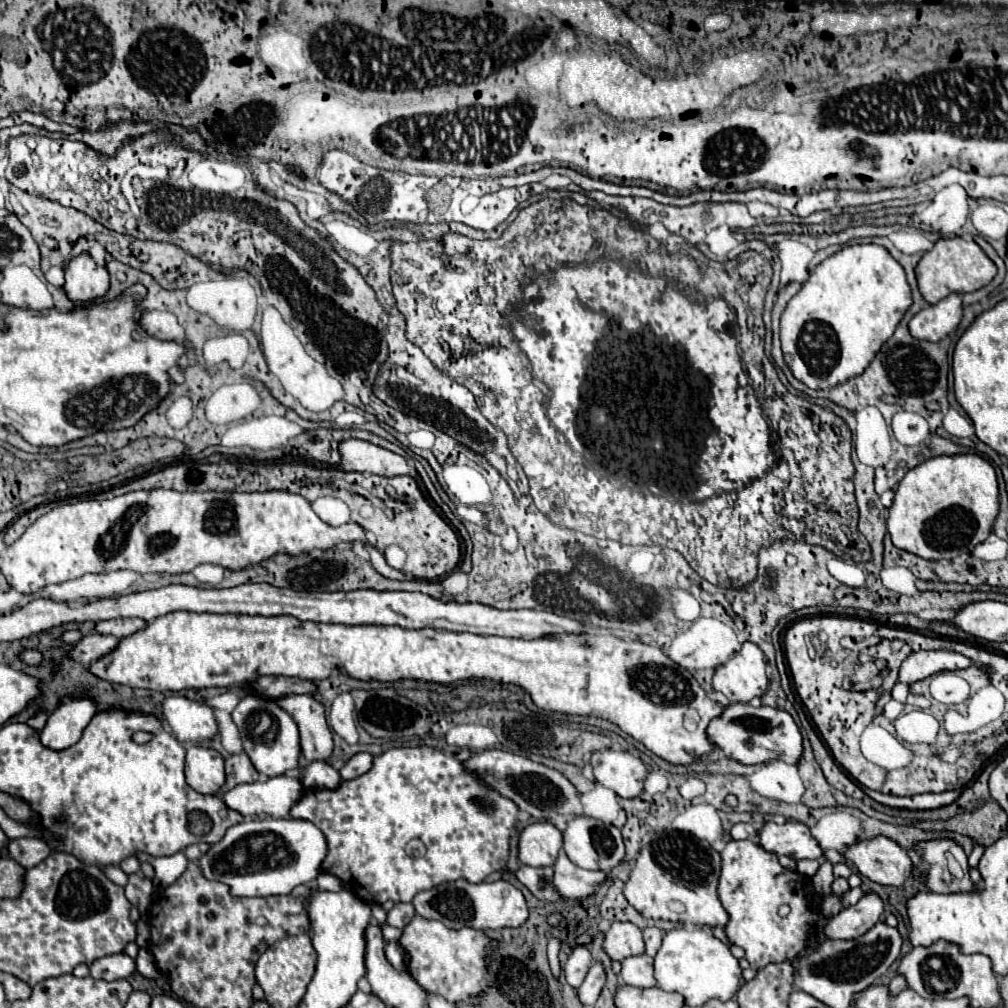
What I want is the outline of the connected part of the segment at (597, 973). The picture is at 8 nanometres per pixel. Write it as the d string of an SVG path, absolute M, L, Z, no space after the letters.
M593 963L583 985L579 987L579 1001L581 1005L593 1005L603 989L603 983L605 983L605 971L601 967L601 963Z

